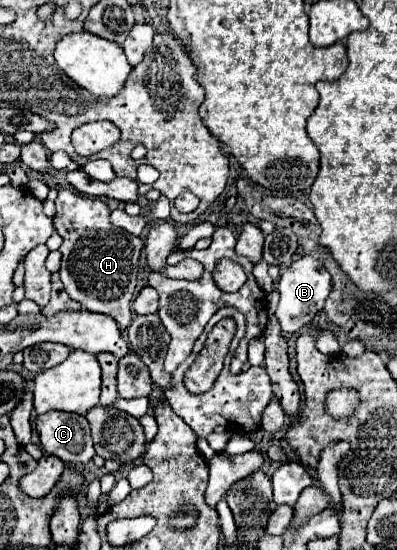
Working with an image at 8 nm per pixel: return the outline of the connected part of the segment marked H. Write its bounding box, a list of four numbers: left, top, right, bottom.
[51,182,143,332]

